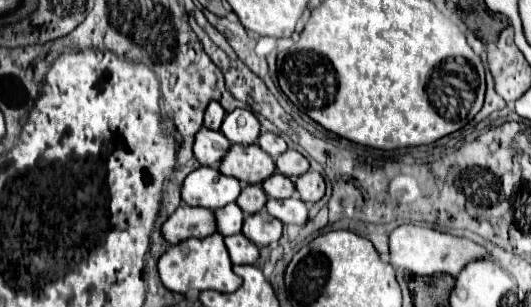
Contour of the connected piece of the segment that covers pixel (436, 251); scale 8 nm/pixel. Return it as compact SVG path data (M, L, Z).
M403 224L389 234L389 262L393 266L401 266L403 270L411 274L419 274L419 276L433 276L439 272L457 276L467 262L471 262L473 258L483 258L483 256L487 256L487 252L479 244L467 238L459 238L459 236L451 236L445 232L427 228L427 226Z

